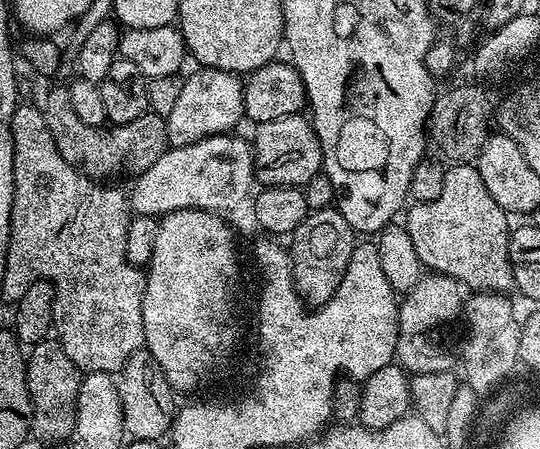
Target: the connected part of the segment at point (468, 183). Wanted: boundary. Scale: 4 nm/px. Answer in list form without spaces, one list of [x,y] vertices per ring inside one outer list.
[[[458,163],[449,166],[444,173],[444,180],[442,181],[442,194],[434,201],[426,201],[425,203],[413,202],[407,208],[406,214],[402,219],[402,226],[407,231],[411,244],[414,245],[414,252],[417,253],[418,261],[421,268],[427,269],[429,272],[437,275],[445,275],[451,279],[456,279],[465,288],[470,288],[473,292],[497,292],[508,293],[513,290],[512,285],[512,270],[508,264],[508,236],[510,234],[510,220],[509,212],[503,211],[498,205],[498,201],[494,201],[494,197],[490,197],[490,189],[486,189],[486,185],[482,185],[482,177],[480,176],[480,170],[476,168],[472,163]]]

